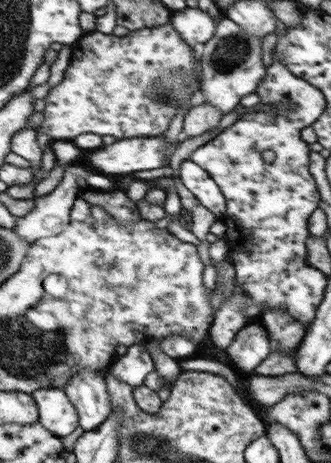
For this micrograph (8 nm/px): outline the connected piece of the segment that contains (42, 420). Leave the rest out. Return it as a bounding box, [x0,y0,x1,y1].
[32,389,79,439]

